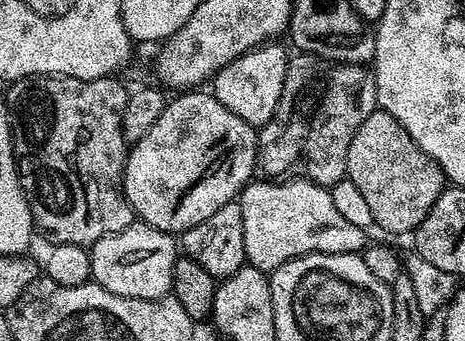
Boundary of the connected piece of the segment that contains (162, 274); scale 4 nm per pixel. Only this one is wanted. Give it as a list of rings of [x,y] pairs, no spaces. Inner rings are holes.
[[[135,223],[92,246],[90,272],[97,284],[116,295],[155,301],[157,297],[165,297],[171,292],[172,271],[179,256],[179,246],[171,234],[145,223]]]

